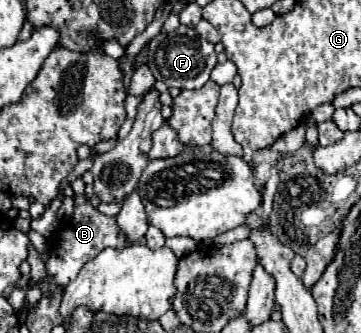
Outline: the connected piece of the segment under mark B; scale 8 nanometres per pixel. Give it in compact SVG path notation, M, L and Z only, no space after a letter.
M73 196L75 208L73 214L69 216L67 222L63 222L61 228L57 228L57 232L53 236L47 238L47 254L49 258L45 260L45 270L47 270L47 278L45 282L49 286L67 286L71 284L79 270L83 268L85 262L89 262L91 258L95 258L101 250L105 248L127 248L131 246L131 240L127 240L127 236L121 232L119 224L117 224L117 216L105 216L101 214L95 206L91 206L87 196Z

